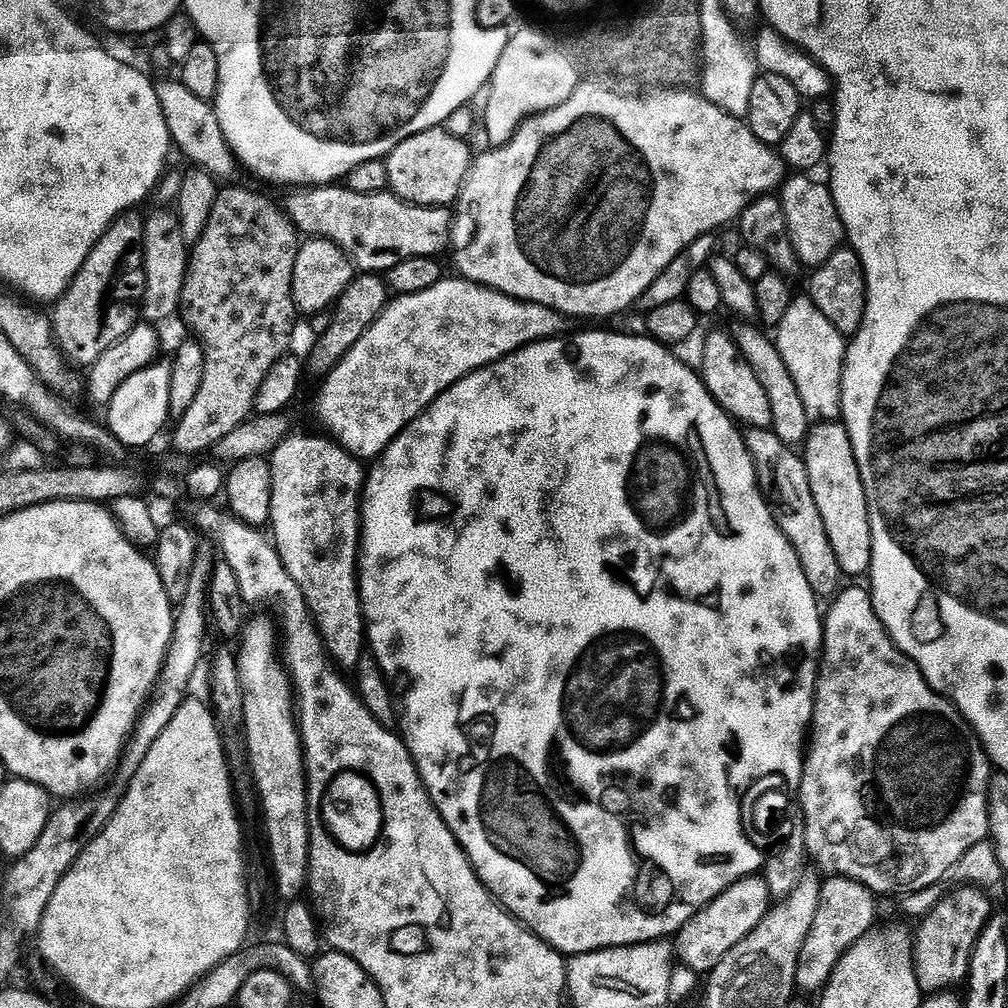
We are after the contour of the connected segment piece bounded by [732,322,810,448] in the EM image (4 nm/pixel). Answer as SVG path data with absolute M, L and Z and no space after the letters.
M750 322L738 324L740 326L732 330L732 337L739 347L740 355L744 362L751 365L756 372L759 381L762 382L763 389L770 398L772 412L772 431L780 441L787 447L794 448L794 445L801 445L808 437L810 431L810 421L802 404L801 396L798 394L797 386L794 385L793 376L777 350L775 341L763 329L758 330Z

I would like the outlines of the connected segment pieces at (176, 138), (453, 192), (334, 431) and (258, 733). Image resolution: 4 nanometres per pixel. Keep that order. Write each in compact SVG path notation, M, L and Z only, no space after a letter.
M176 78L159 81L156 84L156 93L162 106L162 114L166 118L166 126L172 135L173 145L189 160L189 165L208 172L217 181L230 179L236 168L238 169L238 161L222 134L215 107L209 101L198 98L198 94L190 94L184 83Z
M443 127L406 138L386 158L388 188L409 204L452 206L461 199L465 183L474 163L474 152L463 139L451 136Z
M441 278L430 290L422 290L422 294L410 294L409 296L396 296L384 309L383 314L373 322L354 342L354 346L349 350L335 370L329 372L323 381L324 389L320 392L320 398L316 402L316 416L324 423L323 431L331 439L340 444L351 456L356 457L361 462L372 462L381 456L396 440L396 435L409 427L423 412L427 412L429 406L441 396L450 386L454 386L462 378L466 378L471 372L476 372L480 368L486 368L489 364L495 364L497 360L503 360L504 357L517 352L519 348L525 348L528 344L536 344L539 340L551 340L559 337L560 324L562 318L557 312L552 312L548 308L543 308L537 304L525 304L523 300L511 300L510 297L502 295L500 292L494 292L490 288L483 288L480 284L471 284L463 278L448 280Z
M252 620L247 621L246 627L242 632L242 639L244 641L240 644L238 649L238 663L240 671L240 684L244 696L244 738L248 743L248 759L247 763L250 765L250 773L252 779L255 780L256 794L259 797L260 807L262 809L262 819L264 818L264 828L268 831L268 852L272 855L270 859L270 871L274 877L274 888L277 892L280 891L280 896L284 900L292 900L296 902L301 899L300 895L305 895L308 892L308 863L310 862L310 826L308 825L308 785L310 783L310 776L307 776L306 765L304 762L304 741L300 738L300 725L294 707L294 689L292 681L282 663L281 657L278 655L278 632L277 629L266 620Z

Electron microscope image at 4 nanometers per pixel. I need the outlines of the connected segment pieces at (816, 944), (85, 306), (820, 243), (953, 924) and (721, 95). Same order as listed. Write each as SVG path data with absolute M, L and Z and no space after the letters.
M834 878L828 882L819 895L820 905L817 916L802 946L796 983L801 989L823 989L829 976L838 966L843 956L873 931L872 923L876 920L877 897L869 888L863 888L856 880Z
M136 210L124 213L108 228L106 234L95 244L94 250L87 256L82 270L76 275L71 286L55 305L57 308L54 314L52 313L53 335L61 353L71 363L73 361L84 368L90 368L107 351L106 340L98 342L100 326L105 322L102 302L111 284L115 283L126 256L143 241L146 220L140 214Z
M796 174L785 179L782 185L782 193L784 192L782 203L788 223L789 238L792 239L793 248L801 265L808 270L818 269L827 263L841 251L840 243L845 243L846 240L844 223L838 214L838 206L832 197L831 187L827 183L819 184L812 179L816 178L808 174Z
M962 887L923 917L920 932L924 936L915 937L916 978L924 994L947 992L967 981L976 943L988 925L990 911L983 904L985 893L978 887Z
M727 13L702 14L703 40L700 88L706 100L736 119L747 119L753 84L760 74L753 51L740 40L737 27Z

